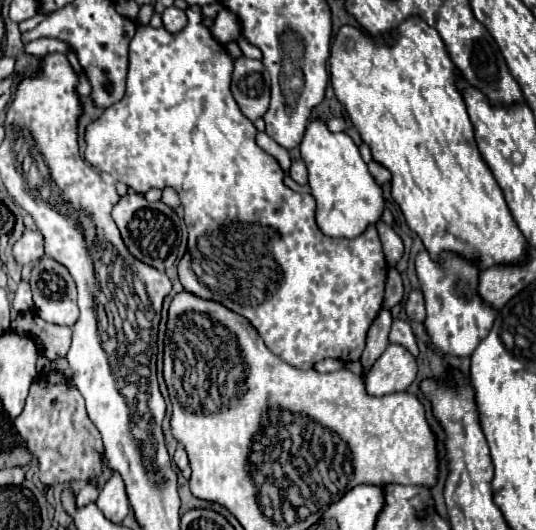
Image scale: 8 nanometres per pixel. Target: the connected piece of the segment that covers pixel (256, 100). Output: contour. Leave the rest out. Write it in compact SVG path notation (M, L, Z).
M238 57L232 77L232 95L240 105L242 113L256 121L268 111L270 105L270 75L262 61Z

